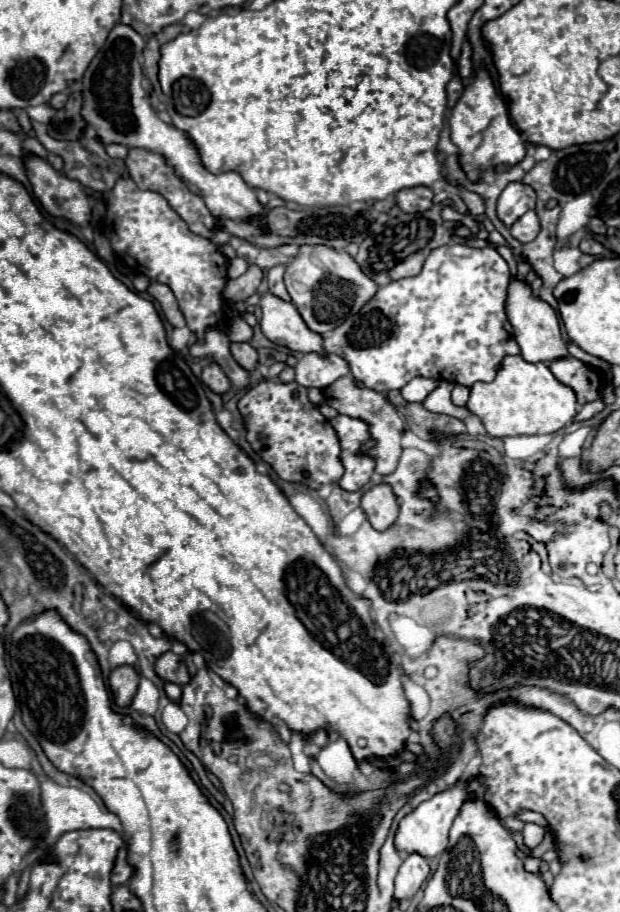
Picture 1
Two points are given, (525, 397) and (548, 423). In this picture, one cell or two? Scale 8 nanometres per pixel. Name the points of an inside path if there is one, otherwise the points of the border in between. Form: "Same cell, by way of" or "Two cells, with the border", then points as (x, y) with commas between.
Same cell, by way of (537, 407)

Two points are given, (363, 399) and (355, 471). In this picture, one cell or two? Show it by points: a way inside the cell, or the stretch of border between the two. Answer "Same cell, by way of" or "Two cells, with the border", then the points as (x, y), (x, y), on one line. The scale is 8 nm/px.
Two cells, with the border (338, 414), (361, 419), (364, 423), (368, 424), (368, 433), (375, 441), (375, 445), (367, 454), (375, 461), (374, 471), (376, 477)

